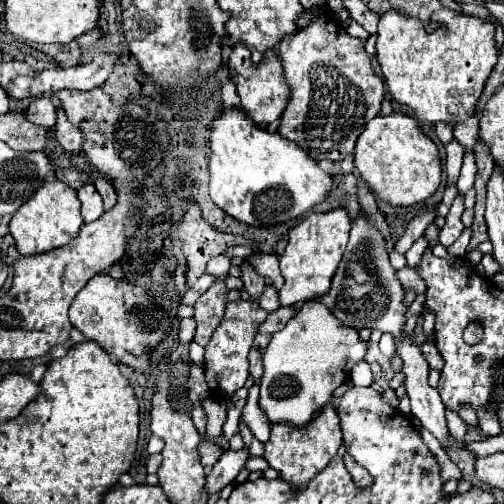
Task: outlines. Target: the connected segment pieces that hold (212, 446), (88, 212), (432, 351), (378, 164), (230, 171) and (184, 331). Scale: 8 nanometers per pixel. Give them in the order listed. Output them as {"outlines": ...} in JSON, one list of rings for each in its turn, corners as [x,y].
{"outlines":[[[[201,441],[199,443],[199,455],[203,465],[215,465],[219,455],[223,455],[223,449],[215,441]]],[[[87,183],[79,189],[79,201],[81,201],[81,215],[85,223],[95,221],[103,215],[103,199],[93,183]]],[[[425,341],[425,343],[421,345],[421,349],[423,349],[423,353],[425,353],[425,359],[427,359],[429,367],[431,367],[431,369],[437,369],[437,371],[441,371],[441,367],[443,367],[443,359],[441,359],[441,355],[439,355],[437,347]]],[[[391,113],[387,117],[377,115],[375,119],[367,121],[363,133],[359,135],[355,143],[355,167],[359,171],[359,179],[369,185],[381,201],[387,201],[391,205],[413,205],[427,197],[431,197],[439,183],[441,183],[441,157],[437,151],[437,145],[417,127],[417,121],[403,113]]],[[[223,107],[209,125],[209,195],[213,203],[241,223],[271,227],[301,217],[313,205],[327,199],[333,179],[297,143],[255,125],[239,107]]],[[[181,319],[181,325],[179,325],[179,341],[181,343],[191,343],[193,341],[193,335],[195,335],[195,319]]]]}

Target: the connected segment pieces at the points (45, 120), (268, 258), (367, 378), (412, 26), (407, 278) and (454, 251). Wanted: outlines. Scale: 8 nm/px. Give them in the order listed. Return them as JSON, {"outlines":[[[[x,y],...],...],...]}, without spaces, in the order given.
{"outlines":[[[[37,97],[27,107],[27,119],[31,123],[39,123],[39,125],[51,129],[57,123],[57,107],[53,107],[49,97]]],[[[259,251],[249,257],[249,263],[257,269],[259,275],[263,275],[265,279],[271,279],[273,283],[269,283],[269,285],[273,285],[279,291],[279,287],[283,285],[283,277],[279,273],[279,257],[277,255],[265,255]]],[[[363,361],[363,363],[357,363],[357,367],[353,367],[353,371],[351,371],[351,381],[353,381],[353,385],[357,385],[357,387],[369,387],[371,385],[371,369],[369,369],[369,365]]],[[[395,9],[387,11],[379,21],[377,59],[389,93],[399,103],[411,107],[415,117],[429,123],[447,121],[455,125],[471,117],[485,81],[497,63],[495,23],[454,12],[439,9],[438,18],[444,18],[444,23],[432,33],[425,31],[419,19],[401,15]]],[[[405,266],[401,270],[398,270],[396,275],[405,290],[413,289],[417,294],[422,294],[426,291],[425,283],[418,275],[415,268]]],[[[465,228],[460,237],[447,249],[448,253],[463,258],[471,239],[471,228]]]]}

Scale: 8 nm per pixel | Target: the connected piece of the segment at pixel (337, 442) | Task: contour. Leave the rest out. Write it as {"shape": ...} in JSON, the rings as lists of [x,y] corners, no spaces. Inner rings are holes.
{"shape":[[[325,405],[325,409],[303,427],[295,427],[291,423],[275,423],[271,427],[271,437],[265,443],[265,459],[273,469],[281,473],[281,479],[291,483],[293,487],[307,485],[313,475],[317,475],[327,463],[337,455],[341,447],[341,427],[339,427],[339,413],[333,405]]]}

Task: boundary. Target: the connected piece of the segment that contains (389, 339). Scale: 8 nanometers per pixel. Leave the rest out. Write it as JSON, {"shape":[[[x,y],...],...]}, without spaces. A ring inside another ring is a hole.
{"shape":[[[389,333],[382,335],[379,341],[379,349],[389,359],[392,359],[394,357],[395,340],[392,335],[389,335]]]}

